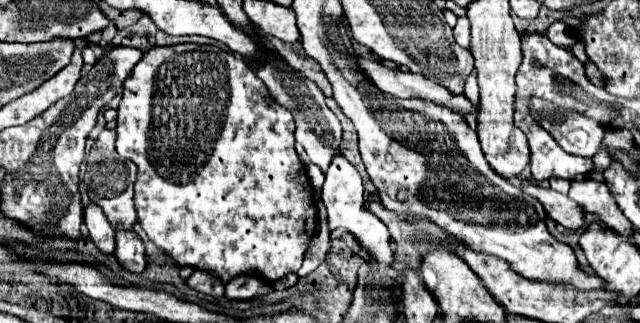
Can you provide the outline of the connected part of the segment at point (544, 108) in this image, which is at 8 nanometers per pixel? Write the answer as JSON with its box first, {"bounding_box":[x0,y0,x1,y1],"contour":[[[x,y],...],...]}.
{"bounding_box":[529,97,607,157],"contour":[[[529,97],[529,113],[571,155],[593,157],[605,149],[603,135],[607,127],[577,111],[565,111],[541,97]]]}

